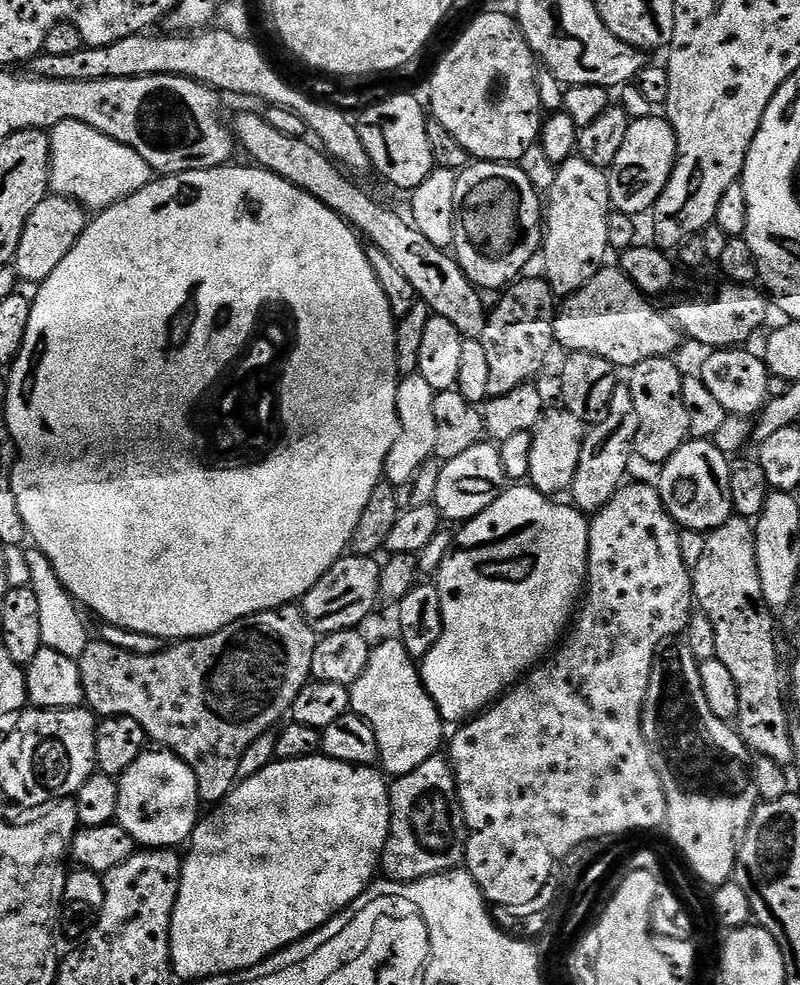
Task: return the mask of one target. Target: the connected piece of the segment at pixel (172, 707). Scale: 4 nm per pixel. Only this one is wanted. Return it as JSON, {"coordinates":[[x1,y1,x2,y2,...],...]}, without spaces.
{"coordinates":[[296,606,256,612,209,636,173,643,153,656,130,654,96,638,78,658,84,699,97,717,134,718,153,745,172,752,194,770,201,801,215,806,236,787,238,762,242,754,246,754,246,746,264,732,275,729,289,715,294,698,298,698,304,685,309,683,310,662,317,639,318,633,308,625,303,611]]}

